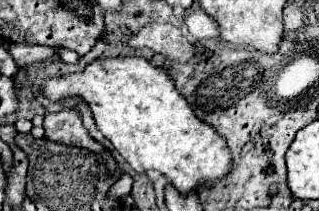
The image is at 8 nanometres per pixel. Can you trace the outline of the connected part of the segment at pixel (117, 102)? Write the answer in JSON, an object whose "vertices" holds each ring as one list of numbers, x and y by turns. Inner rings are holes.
{"vertices":[[107,58,97,60,85,68,85,72,69,74,63,78,53,78,43,84,43,92,51,100,59,100,63,96,81,96,97,122,97,128,105,134,105,138,113,144,113,148,129,162,135,172,157,170,161,172,179,192,199,190,199,186,213,186,223,176,227,176,233,168,233,154,227,146,227,140,207,122,199,120,195,112,189,108,187,100,179,94,175,86,175,78,171,76,171,68,153,66,145,58]]}

